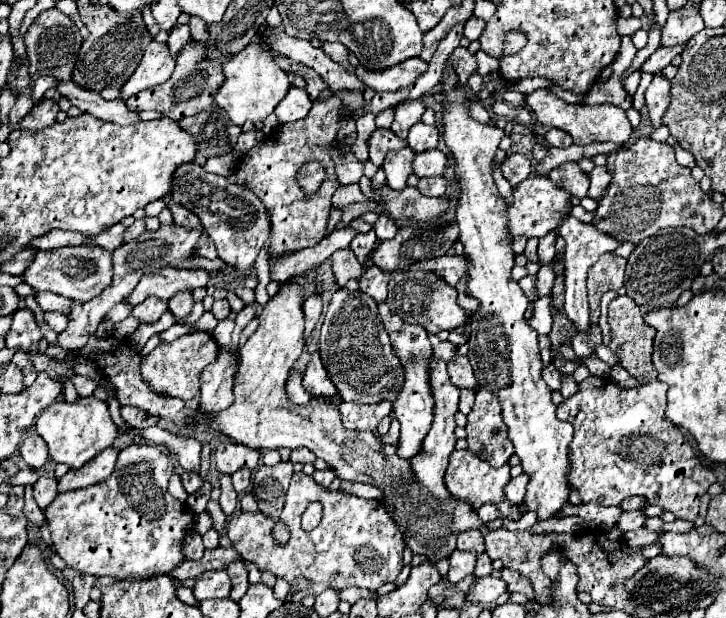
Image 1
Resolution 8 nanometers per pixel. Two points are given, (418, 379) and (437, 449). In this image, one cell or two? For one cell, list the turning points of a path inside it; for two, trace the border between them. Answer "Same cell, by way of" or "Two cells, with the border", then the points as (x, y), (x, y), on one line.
Two cells, with the border (409, 460), (413, 456), (418, 456), (419, 452), (425, 447), (426, 438), (433, 421), (434, 398), (432, 397), (428, 373), (429, 364), (433, 358)

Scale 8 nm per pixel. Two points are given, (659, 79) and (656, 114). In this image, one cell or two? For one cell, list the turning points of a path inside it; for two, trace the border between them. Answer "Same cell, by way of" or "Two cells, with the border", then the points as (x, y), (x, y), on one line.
Same cell, by way of (659, 110)

